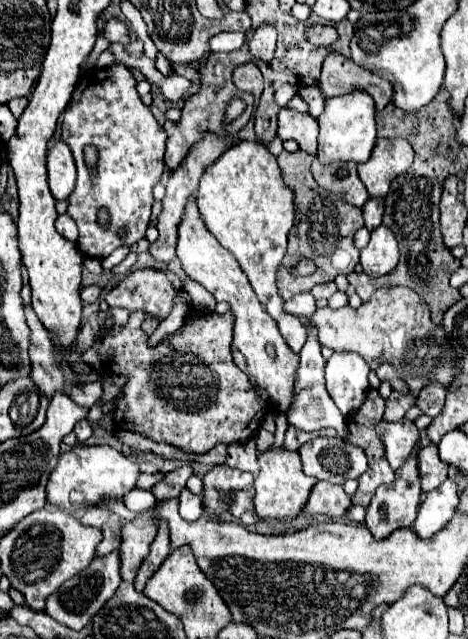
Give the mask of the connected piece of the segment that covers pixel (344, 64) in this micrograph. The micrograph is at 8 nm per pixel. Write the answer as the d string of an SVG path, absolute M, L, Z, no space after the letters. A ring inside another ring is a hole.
M338 51L326 55L319 84L324 98L364 91L374 97L376 111L382 111L390 103L390 83L386 83L386 79L380 79L370 71L364 71L348 57L338 55ZM380 87L382 87L382 97L380 97Z

